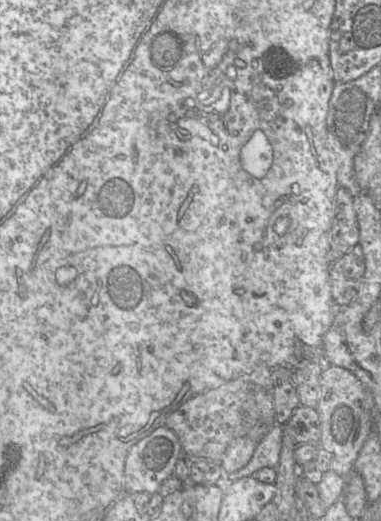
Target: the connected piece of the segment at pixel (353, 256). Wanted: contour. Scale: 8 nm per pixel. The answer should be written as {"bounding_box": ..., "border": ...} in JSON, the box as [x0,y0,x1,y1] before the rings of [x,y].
{"bounding_box":[329,244,365,305],"border":[[[360,244],[329,266],[331,295],[336,305],[348,305],[356,297],[365,273],[365,259]]]}

